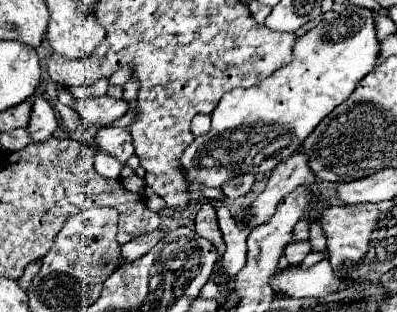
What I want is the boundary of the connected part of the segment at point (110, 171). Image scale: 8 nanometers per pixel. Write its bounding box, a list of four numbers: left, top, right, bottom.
[95,151,123,179]

